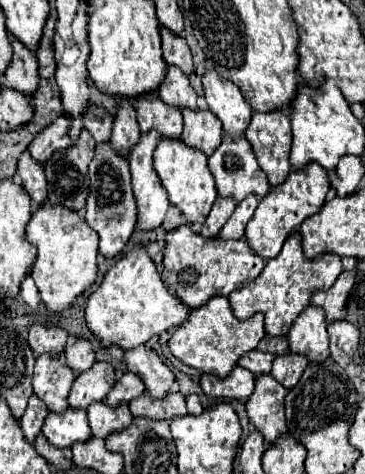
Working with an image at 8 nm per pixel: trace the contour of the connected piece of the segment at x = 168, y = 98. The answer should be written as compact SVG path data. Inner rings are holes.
M168 65L168 71L166 71L166 77L160 83L158 95L160 95L160 99L164 103L176 105L178 109L182 109L182 107L190 107L190 109L198 107L198 103L196 103L198 95L190 85L188 75L176 65Z

